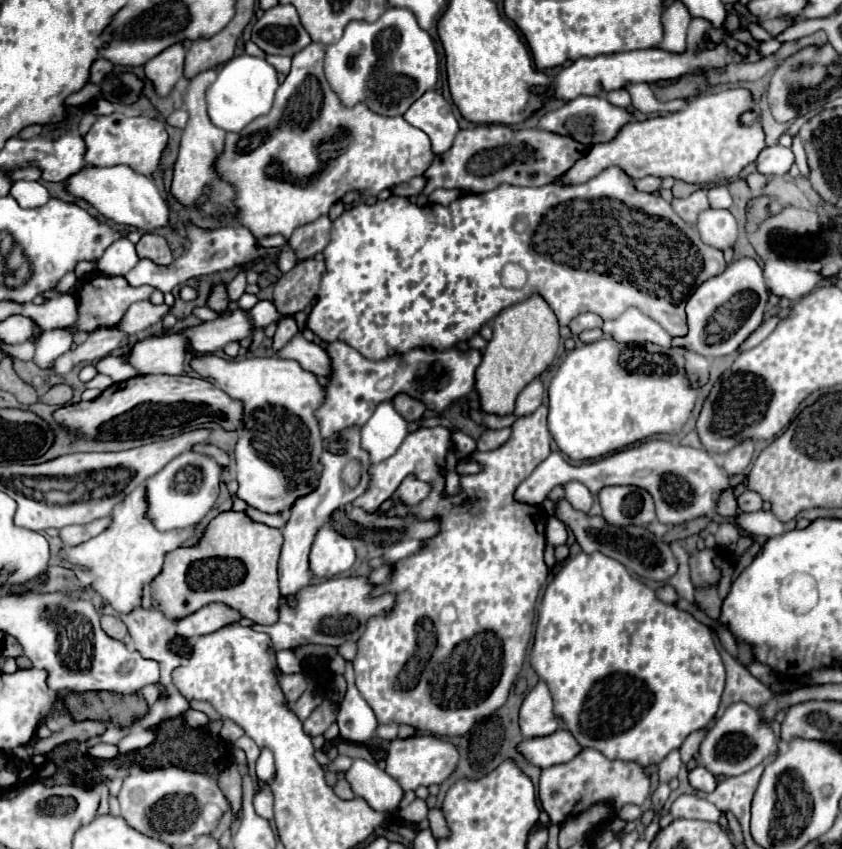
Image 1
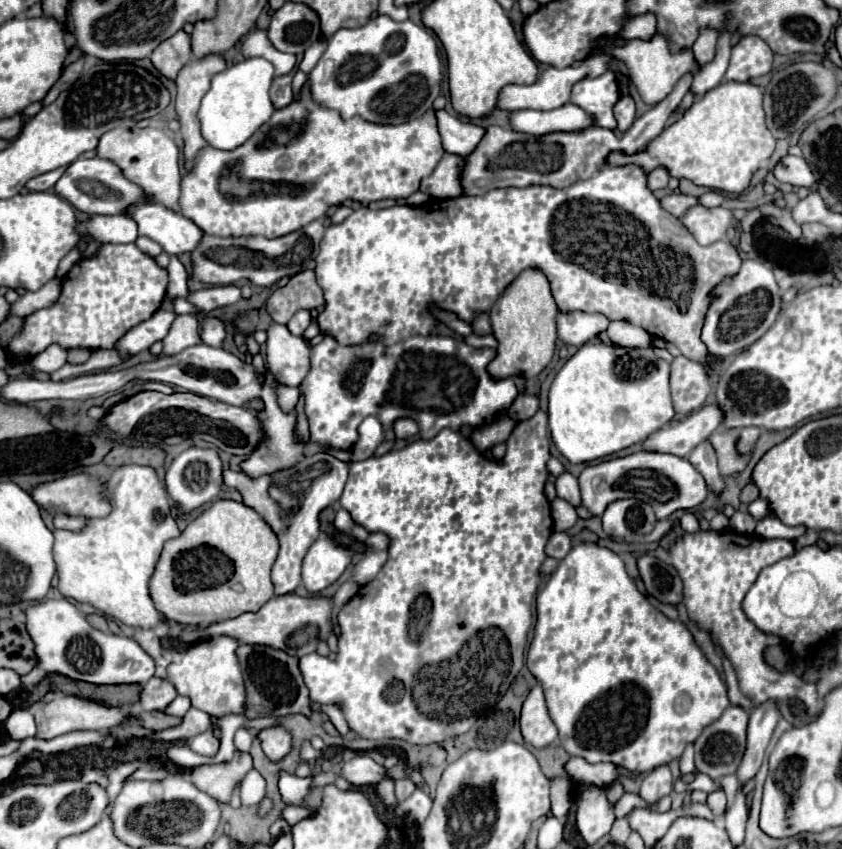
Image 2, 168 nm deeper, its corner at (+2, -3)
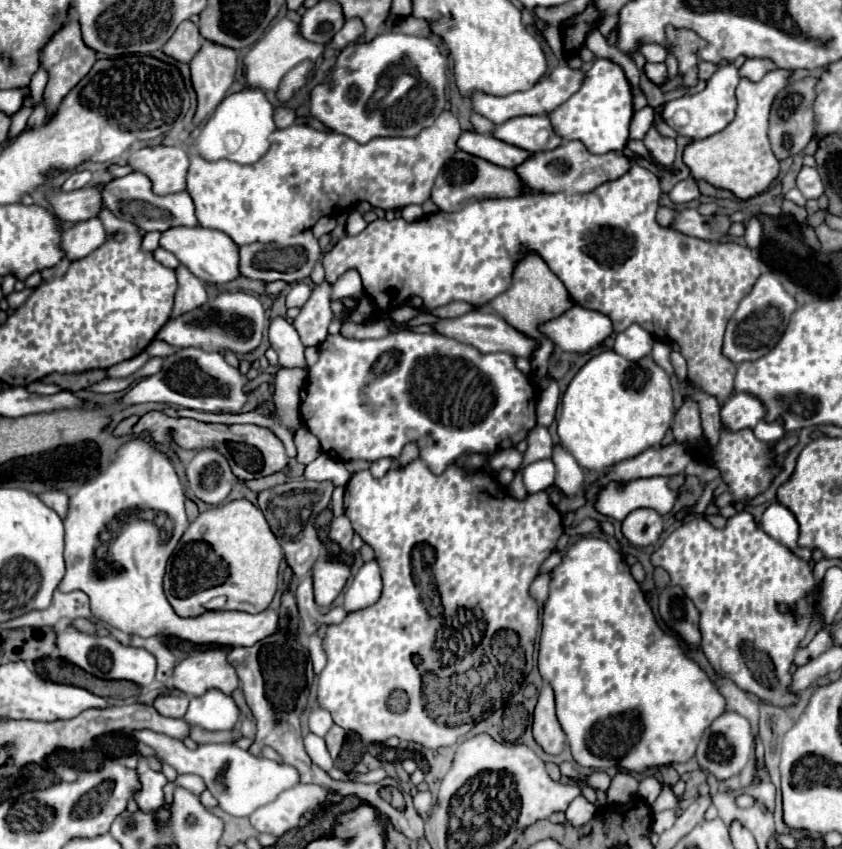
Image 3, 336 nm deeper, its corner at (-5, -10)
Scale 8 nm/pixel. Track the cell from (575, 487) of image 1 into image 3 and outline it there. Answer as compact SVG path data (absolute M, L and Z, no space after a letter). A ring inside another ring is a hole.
M560 444L554 446L552 450L552 462L556 466L556 486L566 494L566 496L578 496L582 492L584 484L584 470L578 466L578 462L568 454L568 450Z

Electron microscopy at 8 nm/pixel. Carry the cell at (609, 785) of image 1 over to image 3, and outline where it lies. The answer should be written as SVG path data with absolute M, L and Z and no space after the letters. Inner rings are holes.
M592 772L590 776L586 776L586 782L596 790L608 790L610 776L606 772Z

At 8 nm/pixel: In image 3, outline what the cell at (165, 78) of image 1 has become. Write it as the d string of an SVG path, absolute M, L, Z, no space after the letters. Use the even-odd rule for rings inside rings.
M184 20L162 50L180 62L190 62L200 50L200 38L198 26L192 20Z

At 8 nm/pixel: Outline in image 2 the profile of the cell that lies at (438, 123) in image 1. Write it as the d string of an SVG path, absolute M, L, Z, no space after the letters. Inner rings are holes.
M437 109L435 117L437 117L437 129L443 141L443 149L447 153L455 153L461 157L469 155L485 133L483 127L477 127L473 123L463 123L457 117L449 115L445 109Z

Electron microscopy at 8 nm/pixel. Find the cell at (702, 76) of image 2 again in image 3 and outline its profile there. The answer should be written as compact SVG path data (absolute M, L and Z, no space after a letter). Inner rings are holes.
M734 64L728 66L720 66L714 76L708 80L706 88L698 94L686 96L686 98L678 98L678 100L670 100L664 106L662 118L680 134L686 136L690 140L700 140L706 136L712 136L716 132L720 132L722 128L726 128L732 120L734 120L734 110L736 110L736 86L740 82L738 76L738 68Z

